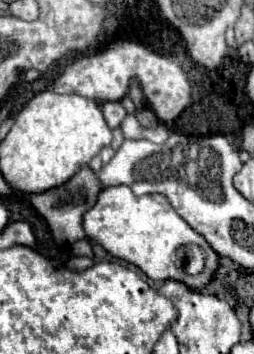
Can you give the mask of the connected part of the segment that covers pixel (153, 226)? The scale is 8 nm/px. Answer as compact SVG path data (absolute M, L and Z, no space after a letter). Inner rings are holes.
M108 186L100 190L96 204L84 214L82 226L90 240L100 242L112 256L138 266L152 280L178 280L198 290L212 280L218 268L218 254L176 214L162 194L136 196L128 186ZM194 248L202 252L200 268Z

